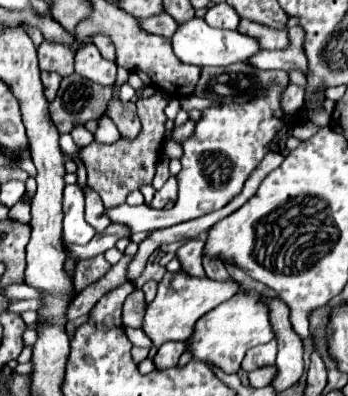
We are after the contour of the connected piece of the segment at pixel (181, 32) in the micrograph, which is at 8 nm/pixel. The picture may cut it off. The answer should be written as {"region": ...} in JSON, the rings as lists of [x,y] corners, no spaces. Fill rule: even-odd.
{"region":[[[190,19],[186,23],[178,23],[176,33],[170,39],[174,55],[188,65],[196,65],[196,67],[206,67],[206,65],[218,65],[218,67],[226,67],[232,63],[240,63],[250,59],[254,53],[260,51],[260,47],[256,45],[256,39],[240,35],[238,31],[224,31],[224,29],[214,29],[208,27],[202,19]]]}

